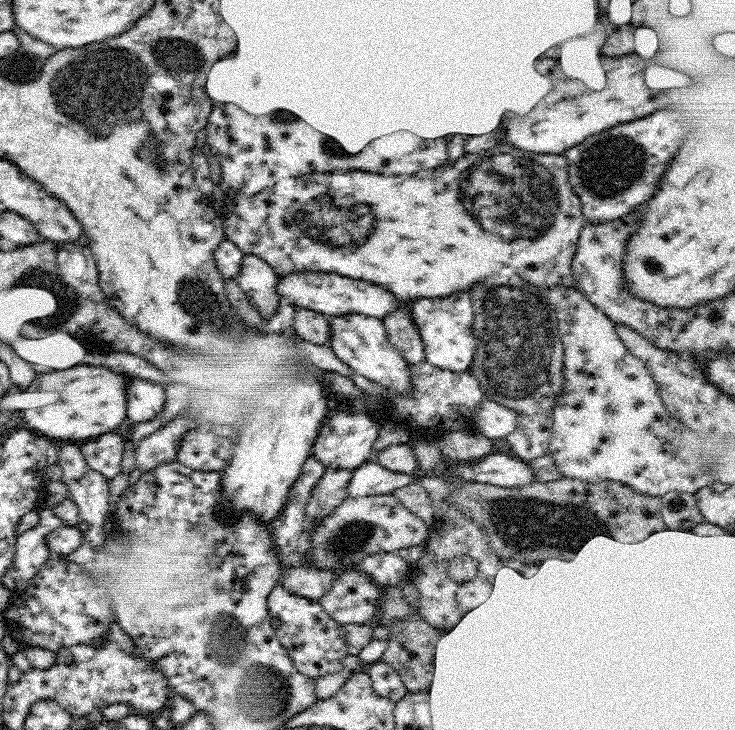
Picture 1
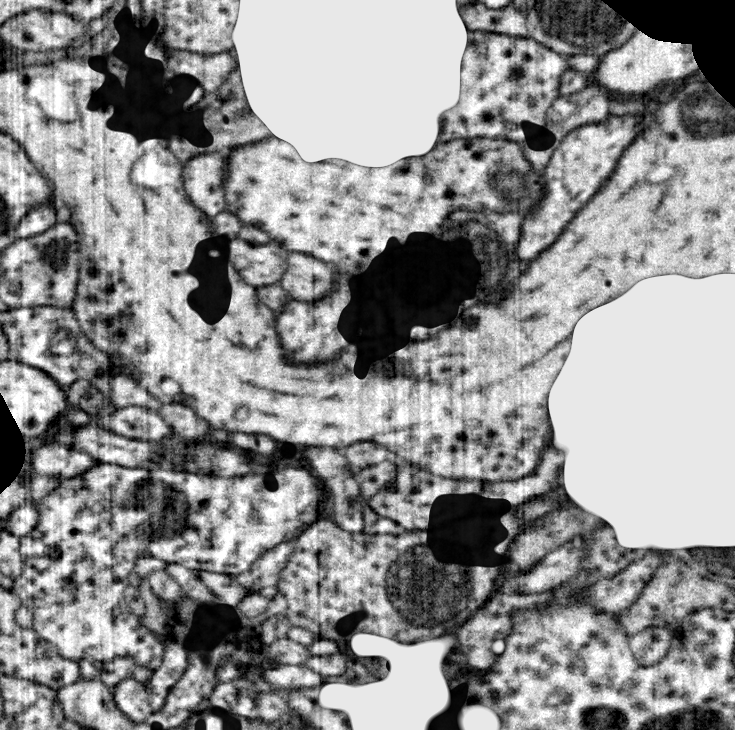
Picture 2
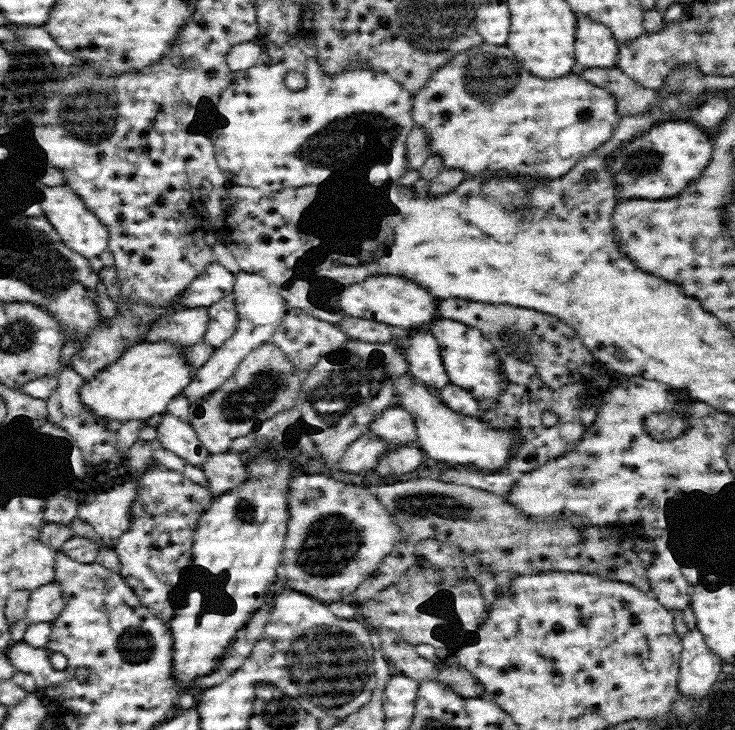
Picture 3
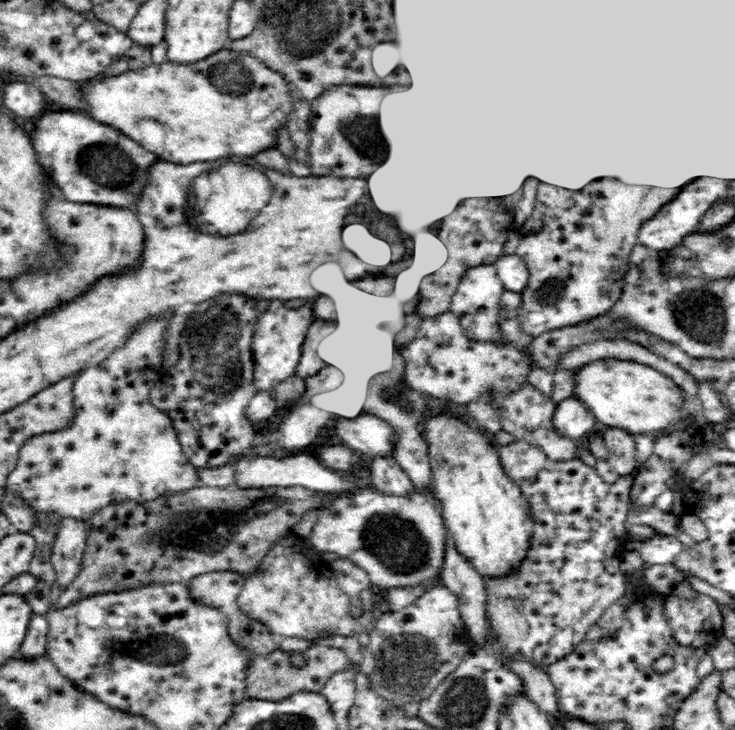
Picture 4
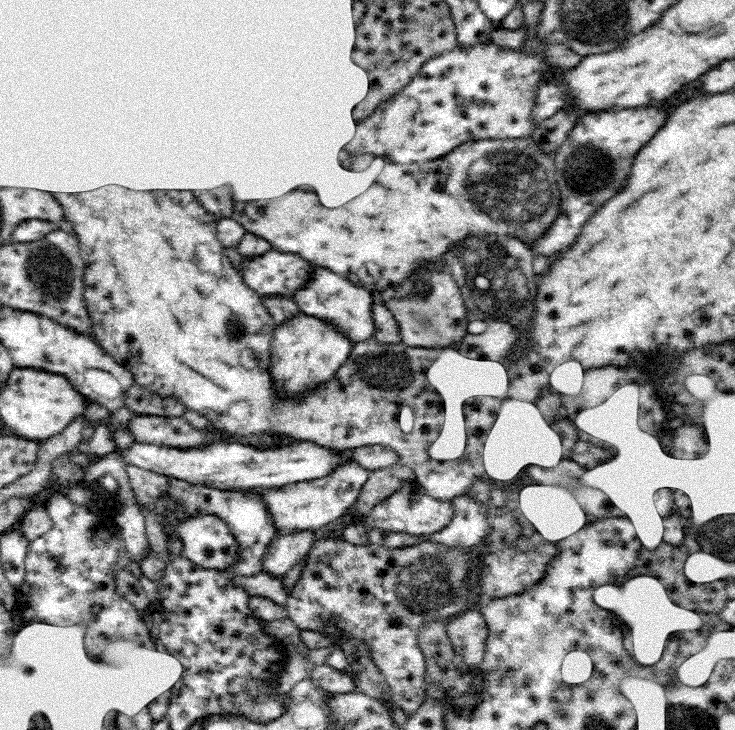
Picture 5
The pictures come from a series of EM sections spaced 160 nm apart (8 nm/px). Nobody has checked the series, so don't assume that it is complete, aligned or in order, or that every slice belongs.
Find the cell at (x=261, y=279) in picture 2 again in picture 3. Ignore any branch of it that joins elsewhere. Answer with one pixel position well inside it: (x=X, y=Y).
(x=389, y=301)

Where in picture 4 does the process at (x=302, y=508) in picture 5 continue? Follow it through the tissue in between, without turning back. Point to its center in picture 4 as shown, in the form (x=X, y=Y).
(x=302, y=471)

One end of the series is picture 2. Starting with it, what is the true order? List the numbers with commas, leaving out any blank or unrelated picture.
2, 5, 1, 4, 3

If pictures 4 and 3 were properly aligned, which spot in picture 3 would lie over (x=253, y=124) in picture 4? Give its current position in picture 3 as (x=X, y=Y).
(x=481, y=124)

